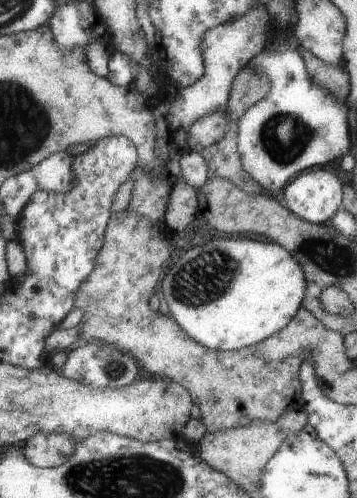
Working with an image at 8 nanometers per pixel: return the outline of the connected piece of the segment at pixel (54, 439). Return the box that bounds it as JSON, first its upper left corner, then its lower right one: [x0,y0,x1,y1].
[23,434,77,469]

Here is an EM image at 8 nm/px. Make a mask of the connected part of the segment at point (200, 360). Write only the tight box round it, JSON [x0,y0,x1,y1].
[75,209,304,432]

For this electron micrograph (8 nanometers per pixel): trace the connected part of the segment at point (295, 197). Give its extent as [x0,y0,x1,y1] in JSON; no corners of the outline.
[283,168,341,224]

